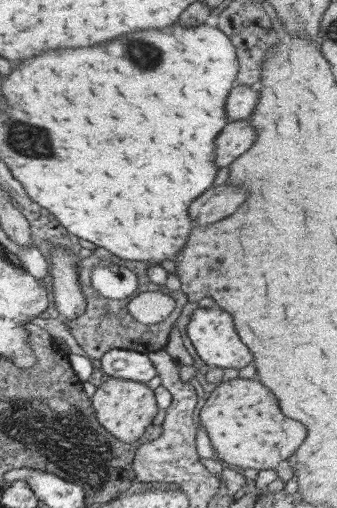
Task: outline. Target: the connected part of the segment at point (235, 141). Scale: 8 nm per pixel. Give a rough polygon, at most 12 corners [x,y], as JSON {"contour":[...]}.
{"contour":[[246,120],[224,126],[216,136],[214,164],[228,166],[254,142]]}

